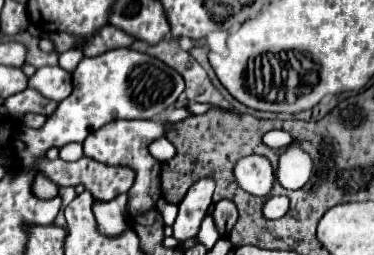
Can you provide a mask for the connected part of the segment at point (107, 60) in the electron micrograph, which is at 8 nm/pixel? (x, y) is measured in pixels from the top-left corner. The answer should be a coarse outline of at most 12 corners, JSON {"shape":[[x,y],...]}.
{"shape":[[130,48],[84,58],[22,168],[116,118],[158,118],[184,80]]}

